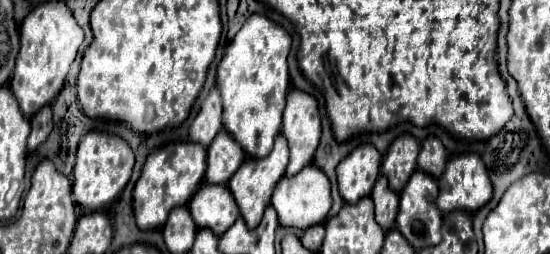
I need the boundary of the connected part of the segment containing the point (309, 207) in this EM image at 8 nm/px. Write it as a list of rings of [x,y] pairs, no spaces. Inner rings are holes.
[[[310,163],[302,171],[298,171],[298,175],[292,175],[292,177],[284,175],[276,183],[270,203],[272,203],[272,207],[278,213],[280,225],[284,225],[284,227],[304,229],[304,227],[310,227],[312,223],[324,223],[324,219],[328,217],[330,205],[332,205],[330,181],[328,181],[326,173],[320,167],[316,167],[314,163]]]

